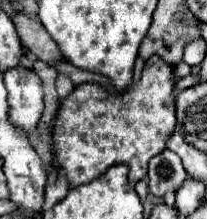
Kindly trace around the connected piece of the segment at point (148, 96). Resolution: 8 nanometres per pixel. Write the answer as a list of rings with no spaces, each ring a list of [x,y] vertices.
[[[151,56],[145,62],[143,74],[139,84],[131,86],[123,94],[111,94],[105,88],[97,84],[79,84],[75,90],[61,100],[59,110],[55,114],[55,124],[53,124],[53,166],[55,168],[65,168],[67,182],[71,188],[89,182],[95,176],[101,176],[109,166],[115,164],[127,164],[129,166],[129,182],[135,184],[147,174],[147,164],[153,156],[165,150],[165,142],[171,136],[171,130],[175,128],[175,82],[171,80],[173,68],[163,62],[161,58]]]

